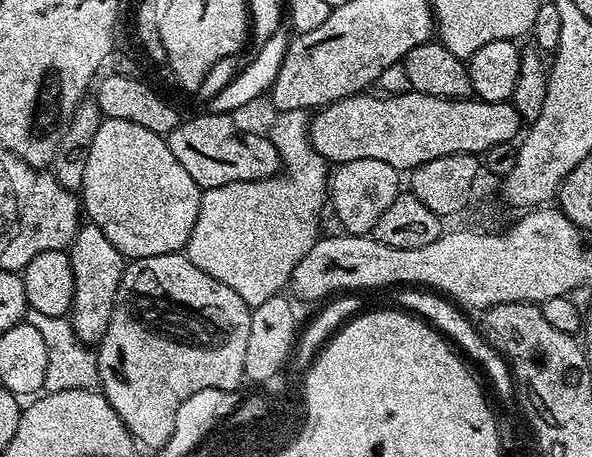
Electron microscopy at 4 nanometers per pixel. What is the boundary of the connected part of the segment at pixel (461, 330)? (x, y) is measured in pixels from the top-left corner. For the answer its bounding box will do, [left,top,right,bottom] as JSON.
[397,287,516,408]

